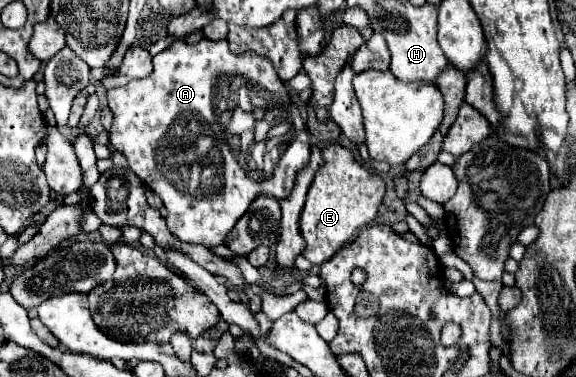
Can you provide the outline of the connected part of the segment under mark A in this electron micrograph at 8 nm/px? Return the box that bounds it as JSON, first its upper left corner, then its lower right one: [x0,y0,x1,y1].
[109,38,311,248]

